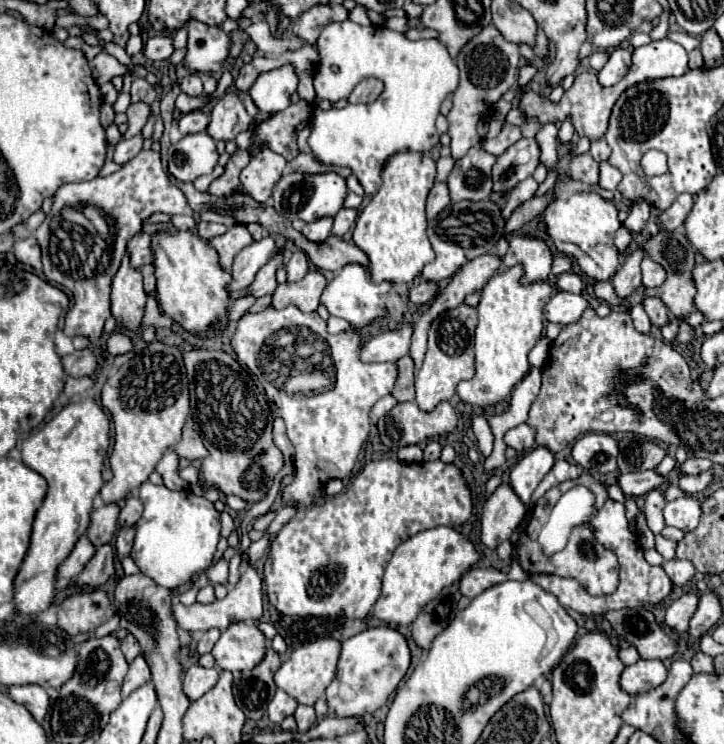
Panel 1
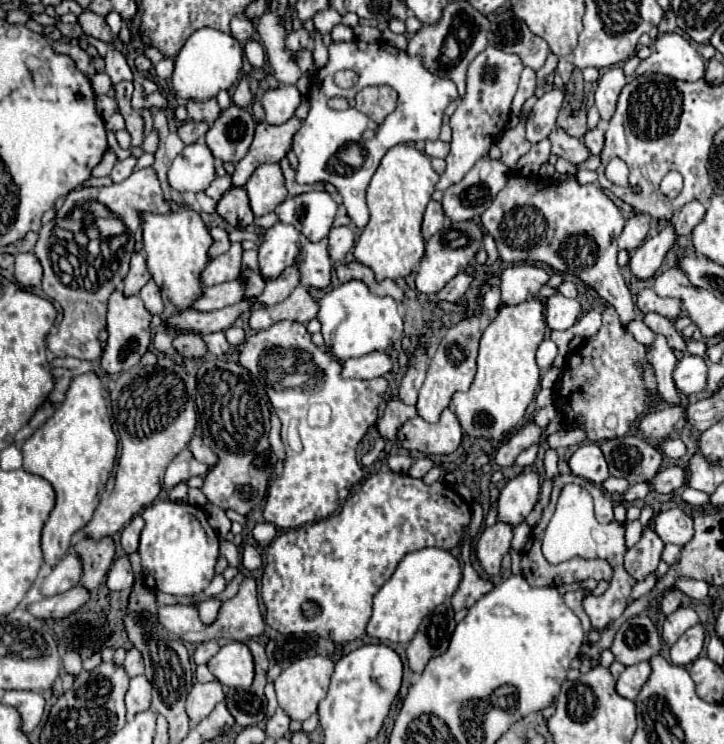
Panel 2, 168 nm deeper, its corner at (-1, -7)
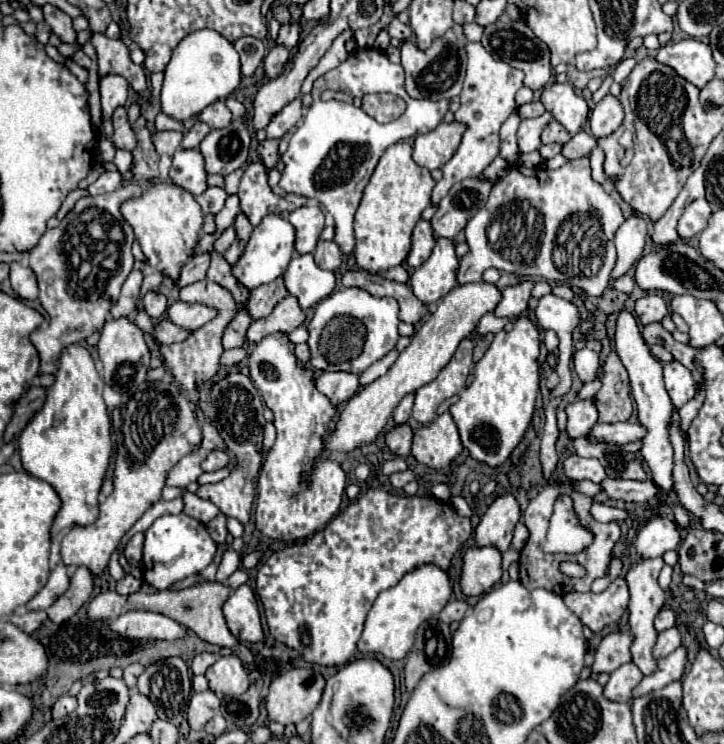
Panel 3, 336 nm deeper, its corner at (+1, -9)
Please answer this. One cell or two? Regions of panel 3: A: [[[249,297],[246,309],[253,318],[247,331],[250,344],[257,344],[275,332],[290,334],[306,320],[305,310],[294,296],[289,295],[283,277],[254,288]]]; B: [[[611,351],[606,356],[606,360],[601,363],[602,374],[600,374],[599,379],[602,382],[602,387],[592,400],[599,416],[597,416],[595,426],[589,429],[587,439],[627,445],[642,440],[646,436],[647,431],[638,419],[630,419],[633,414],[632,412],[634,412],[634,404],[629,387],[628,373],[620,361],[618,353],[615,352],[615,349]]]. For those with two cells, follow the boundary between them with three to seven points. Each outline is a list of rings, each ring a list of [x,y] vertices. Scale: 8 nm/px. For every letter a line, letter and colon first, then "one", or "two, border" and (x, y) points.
A: two, border (289, 295), (286, 295), (269, 314), (253, 320)
B: two, border (629, 419), (613, 423), (597, 423)

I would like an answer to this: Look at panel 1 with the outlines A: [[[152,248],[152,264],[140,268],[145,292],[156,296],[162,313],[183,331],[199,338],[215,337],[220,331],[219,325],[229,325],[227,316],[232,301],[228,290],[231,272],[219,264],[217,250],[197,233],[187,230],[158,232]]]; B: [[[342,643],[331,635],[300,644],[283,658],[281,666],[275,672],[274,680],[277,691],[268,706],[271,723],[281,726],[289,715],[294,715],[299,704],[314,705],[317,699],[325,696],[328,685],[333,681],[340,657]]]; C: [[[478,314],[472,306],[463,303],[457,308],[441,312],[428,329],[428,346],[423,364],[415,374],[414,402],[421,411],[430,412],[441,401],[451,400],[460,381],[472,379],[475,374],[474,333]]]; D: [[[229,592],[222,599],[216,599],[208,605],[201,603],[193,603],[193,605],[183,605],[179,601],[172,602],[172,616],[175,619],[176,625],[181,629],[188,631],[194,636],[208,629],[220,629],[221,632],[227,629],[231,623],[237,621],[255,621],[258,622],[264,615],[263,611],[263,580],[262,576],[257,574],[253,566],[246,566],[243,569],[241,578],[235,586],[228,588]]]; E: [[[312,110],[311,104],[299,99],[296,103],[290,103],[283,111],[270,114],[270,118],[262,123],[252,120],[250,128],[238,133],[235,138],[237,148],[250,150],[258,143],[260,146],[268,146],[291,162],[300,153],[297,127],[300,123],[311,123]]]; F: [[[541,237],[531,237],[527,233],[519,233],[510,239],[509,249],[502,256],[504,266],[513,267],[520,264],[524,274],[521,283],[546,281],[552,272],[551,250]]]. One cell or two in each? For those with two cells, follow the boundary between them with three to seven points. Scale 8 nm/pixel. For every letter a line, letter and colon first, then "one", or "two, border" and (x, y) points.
A: two, border (152, 264), (154, 265), (156, 295)
B: two, border (277, 688), (288, 692), (300, 703)
C: one
D: one
E: one
F: one

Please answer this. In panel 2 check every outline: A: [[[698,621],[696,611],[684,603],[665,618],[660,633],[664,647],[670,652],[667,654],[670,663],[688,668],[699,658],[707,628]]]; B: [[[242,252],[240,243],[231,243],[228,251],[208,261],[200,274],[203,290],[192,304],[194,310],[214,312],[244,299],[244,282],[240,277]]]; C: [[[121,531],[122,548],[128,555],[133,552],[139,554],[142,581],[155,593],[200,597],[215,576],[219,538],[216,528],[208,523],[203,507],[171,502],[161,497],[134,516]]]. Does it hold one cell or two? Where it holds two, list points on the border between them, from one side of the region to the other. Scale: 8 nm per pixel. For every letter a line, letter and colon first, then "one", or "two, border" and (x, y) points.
A: two, border (697, 623), (692, 625), (667, 648)
B: two, border (239, 275), (234, 279), (203, 287)
C: two, border (141, 514), (144, 524), (139, 536), (137, 551)

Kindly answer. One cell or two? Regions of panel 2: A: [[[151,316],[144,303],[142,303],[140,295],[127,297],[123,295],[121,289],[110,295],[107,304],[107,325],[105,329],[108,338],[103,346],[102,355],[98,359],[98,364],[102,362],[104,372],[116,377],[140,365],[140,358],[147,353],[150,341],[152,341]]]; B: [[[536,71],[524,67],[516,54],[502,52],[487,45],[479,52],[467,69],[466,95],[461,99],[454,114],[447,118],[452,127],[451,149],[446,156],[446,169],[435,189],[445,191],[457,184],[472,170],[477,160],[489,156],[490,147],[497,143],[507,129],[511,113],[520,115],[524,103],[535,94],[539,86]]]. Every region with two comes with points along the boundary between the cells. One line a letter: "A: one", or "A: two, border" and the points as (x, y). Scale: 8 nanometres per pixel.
A: one
B: two, border (525, 67), (519, 73), (518, 85), (510, 105), (511, 112)

